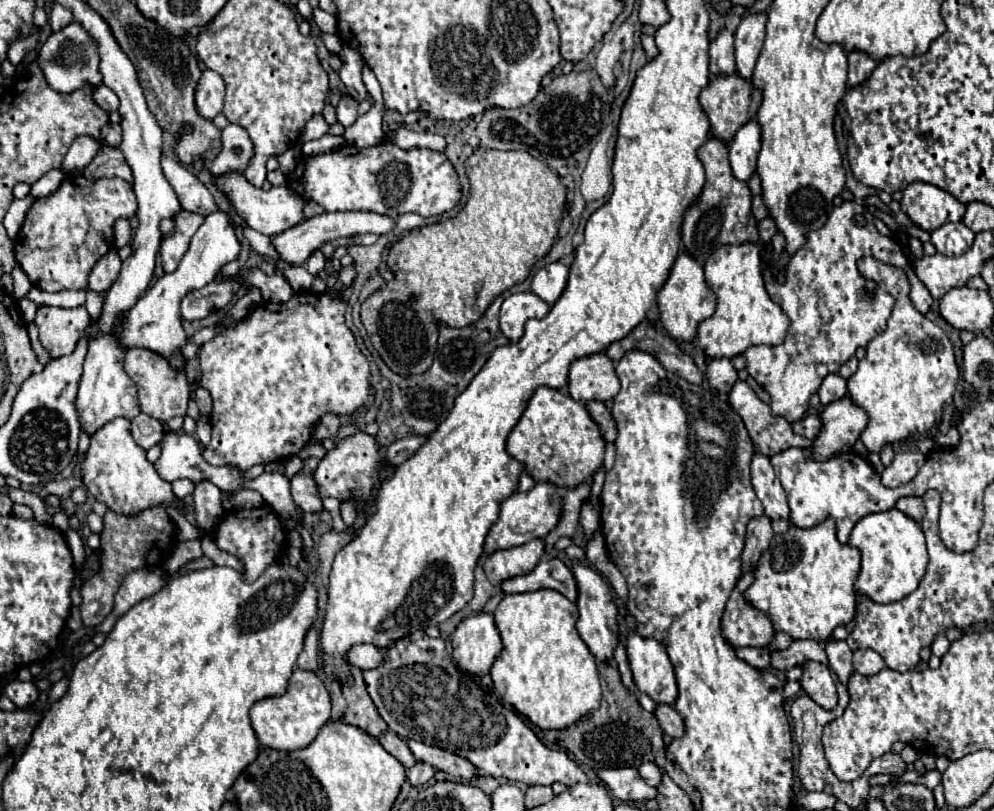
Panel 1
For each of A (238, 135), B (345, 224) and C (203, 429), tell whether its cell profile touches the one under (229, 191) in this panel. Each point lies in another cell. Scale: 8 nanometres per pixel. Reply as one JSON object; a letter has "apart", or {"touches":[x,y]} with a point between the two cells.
{"A":{"touches":[228,171]},"B":{"touches":[290,227]},"C":"apart"}

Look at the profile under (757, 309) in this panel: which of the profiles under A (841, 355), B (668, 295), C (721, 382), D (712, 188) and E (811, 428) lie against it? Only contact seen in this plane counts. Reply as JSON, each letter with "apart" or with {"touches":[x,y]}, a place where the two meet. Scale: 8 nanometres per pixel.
{"A":{"touches":[783,313]},"B":{"touches":[715,301]},"C":{"touches":[720,357]},"D":{"touches":[729,245]},"E":"apart"}

